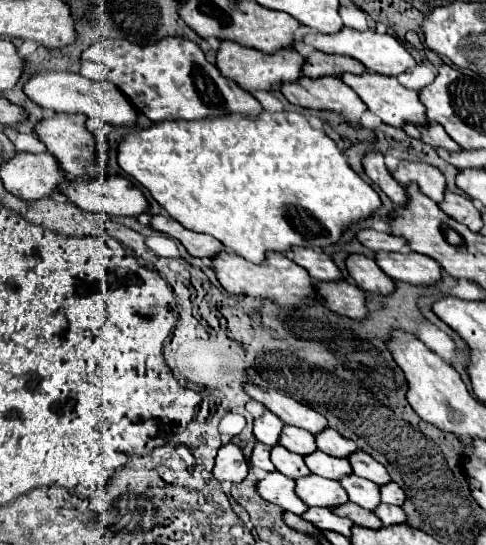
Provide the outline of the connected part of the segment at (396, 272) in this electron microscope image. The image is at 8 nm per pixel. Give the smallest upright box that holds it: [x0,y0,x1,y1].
[377,252,441,284]

